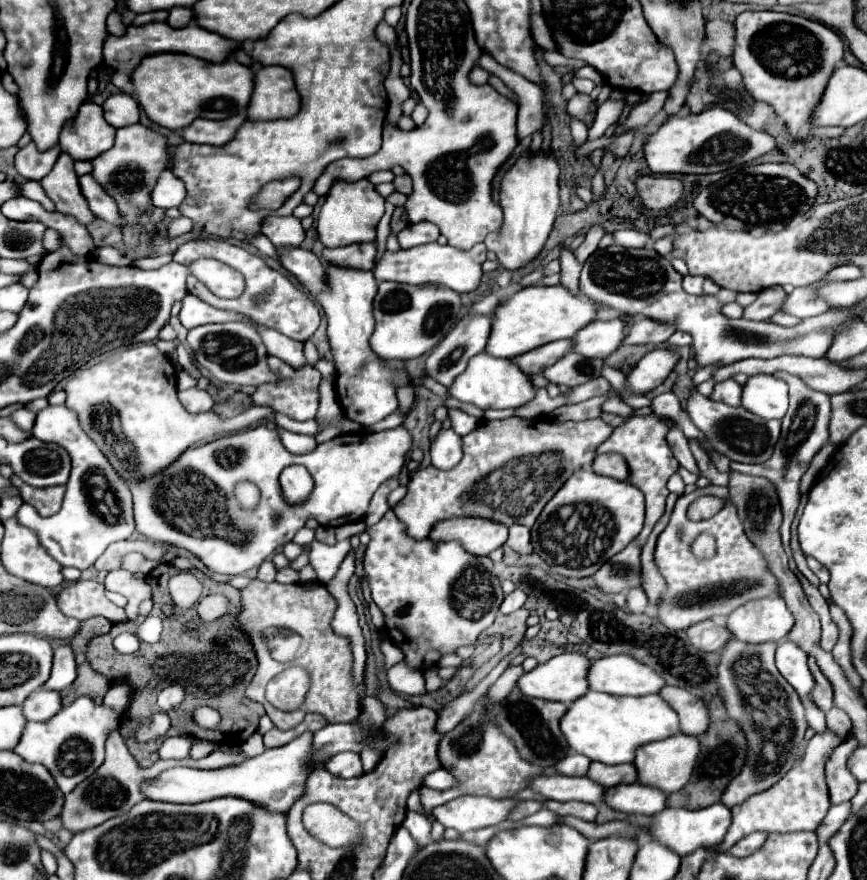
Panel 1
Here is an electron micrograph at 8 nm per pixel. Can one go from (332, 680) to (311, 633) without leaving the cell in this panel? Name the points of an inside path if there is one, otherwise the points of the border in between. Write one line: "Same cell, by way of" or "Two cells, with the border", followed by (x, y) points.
Same cell, by way of (327, 666)

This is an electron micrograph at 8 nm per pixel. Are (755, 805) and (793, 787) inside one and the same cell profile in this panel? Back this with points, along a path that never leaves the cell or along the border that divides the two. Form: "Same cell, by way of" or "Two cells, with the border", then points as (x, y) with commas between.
Same cell, by way of (775, 798)

